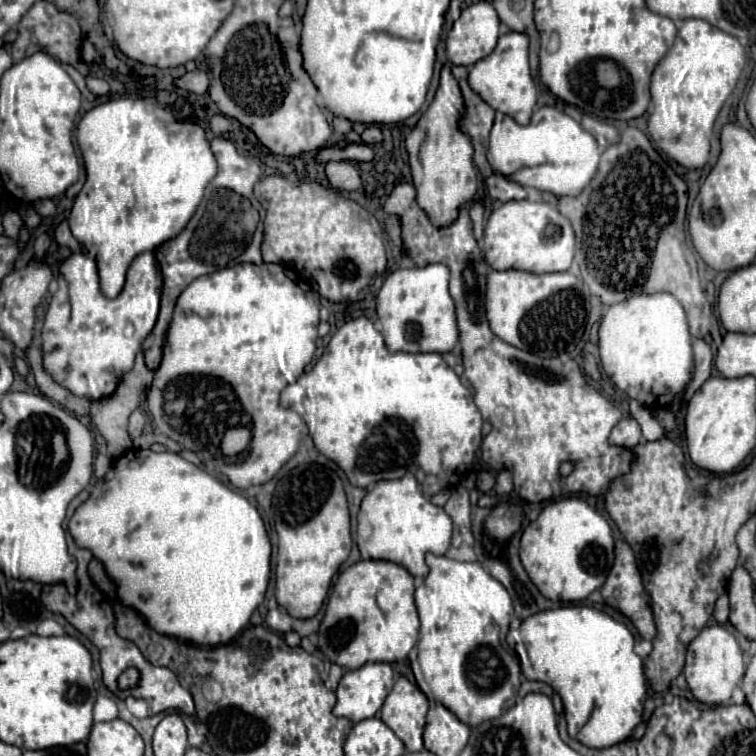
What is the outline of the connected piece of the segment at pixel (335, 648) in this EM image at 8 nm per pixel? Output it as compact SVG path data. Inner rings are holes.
M358 561L348 567L332 587L328 597L326 615L318 629L318 651L330 661L340 665L346 671L358 669L364 663L376 661L400 661L418 641L418 613L414 605L414 577L400 565L390 561ZM358 611L364 615L364 621L358 621Z

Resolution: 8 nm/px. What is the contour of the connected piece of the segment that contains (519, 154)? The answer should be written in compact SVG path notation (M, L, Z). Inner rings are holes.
M540 107L534 111L532 121L528 125L518 125L512 117L504 115L500 123L494 123L490 133L490 145L488 145L488 163L490 167L500 175L512 175L520 171L522 167L536 167L548 163L548 167L556 169L560 167L560 175L548 175L548 189L546 193L552 193L556 197L564 195L580 195L584 187L590 185L600 161L600 149L596 139L582 129L578 121L568 117L564 111L556 107Z

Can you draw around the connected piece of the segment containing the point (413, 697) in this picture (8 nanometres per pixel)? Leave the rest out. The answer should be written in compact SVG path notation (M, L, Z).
M400 677L382 705L380 719L396 733L396 737L404 743L406 751L422 751L426 713L426 695L418 689L418 685L410 683L406 677Z

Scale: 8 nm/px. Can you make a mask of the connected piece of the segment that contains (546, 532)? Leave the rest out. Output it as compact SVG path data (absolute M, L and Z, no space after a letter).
M578 497L550 501L546 509L540 513L540 517L524 529L520 549L522 549L520 553L522 565L528 577L532 579L532 583L538 587L538 591L546 599L562 601L562 603L582 601L592 591L598 591L604 585L606 575L614 561L614 539L612 539L608 521L600 513L596 513L584 499L578 499Z

